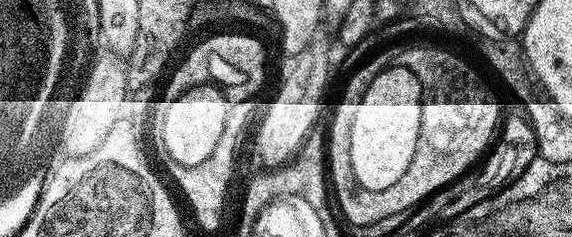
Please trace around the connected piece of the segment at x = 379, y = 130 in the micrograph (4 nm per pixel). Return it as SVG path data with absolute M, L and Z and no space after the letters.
M392 64L391 69L383 69L380 73L376 72L371 78L371 82L367 85L367 90L363 92L359 102L353 107L351 115L351 158L353 159L353 175L357 179L357 183L362 189L369 191L385 191L387 187L393 187L393 183L397 183L397 179L401 179L401 175L405 175L405 171L409 171L409 163L413 163L413 155L417 151L417 135L421 131L421 107L423 106L423 88L419 86L417 75L413 75L413 71L409 71L404 65Z

